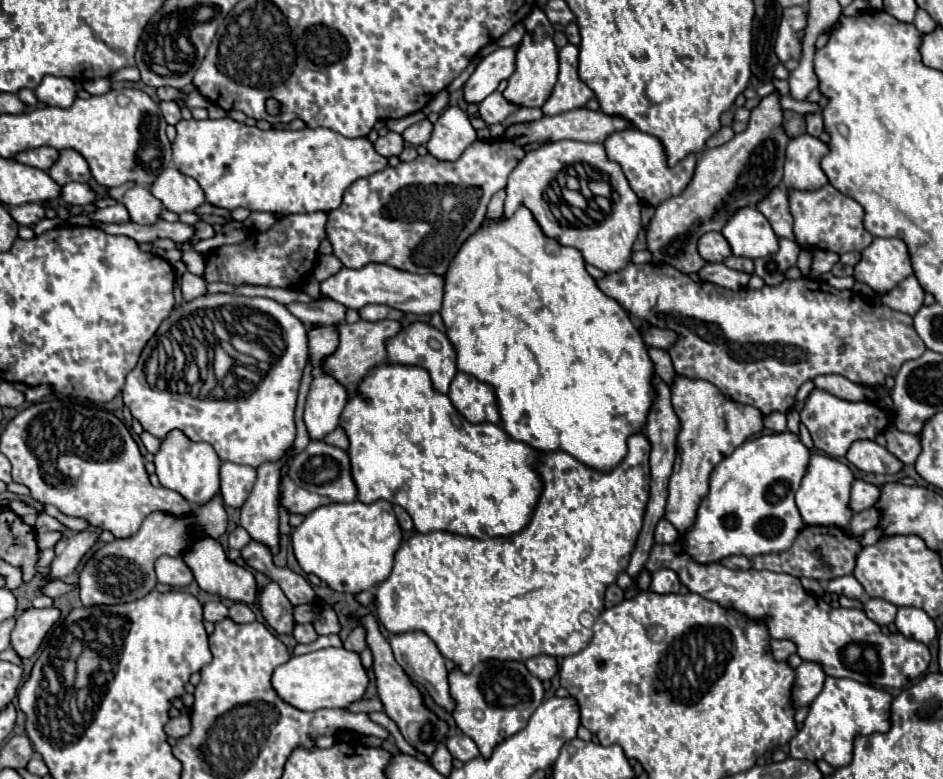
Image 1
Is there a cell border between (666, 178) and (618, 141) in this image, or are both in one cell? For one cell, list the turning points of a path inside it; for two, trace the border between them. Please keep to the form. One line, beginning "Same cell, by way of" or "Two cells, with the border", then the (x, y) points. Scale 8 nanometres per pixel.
Same cell, by way of (652, 180), (631, 162)

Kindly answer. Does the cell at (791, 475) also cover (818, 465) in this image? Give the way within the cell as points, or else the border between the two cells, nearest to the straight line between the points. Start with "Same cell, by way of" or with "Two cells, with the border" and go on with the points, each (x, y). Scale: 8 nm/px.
Two cells, with the border (804, 526), (803, 519), (796, 505), (795, 496), (802, 484), (802, 479), (812, 454)

